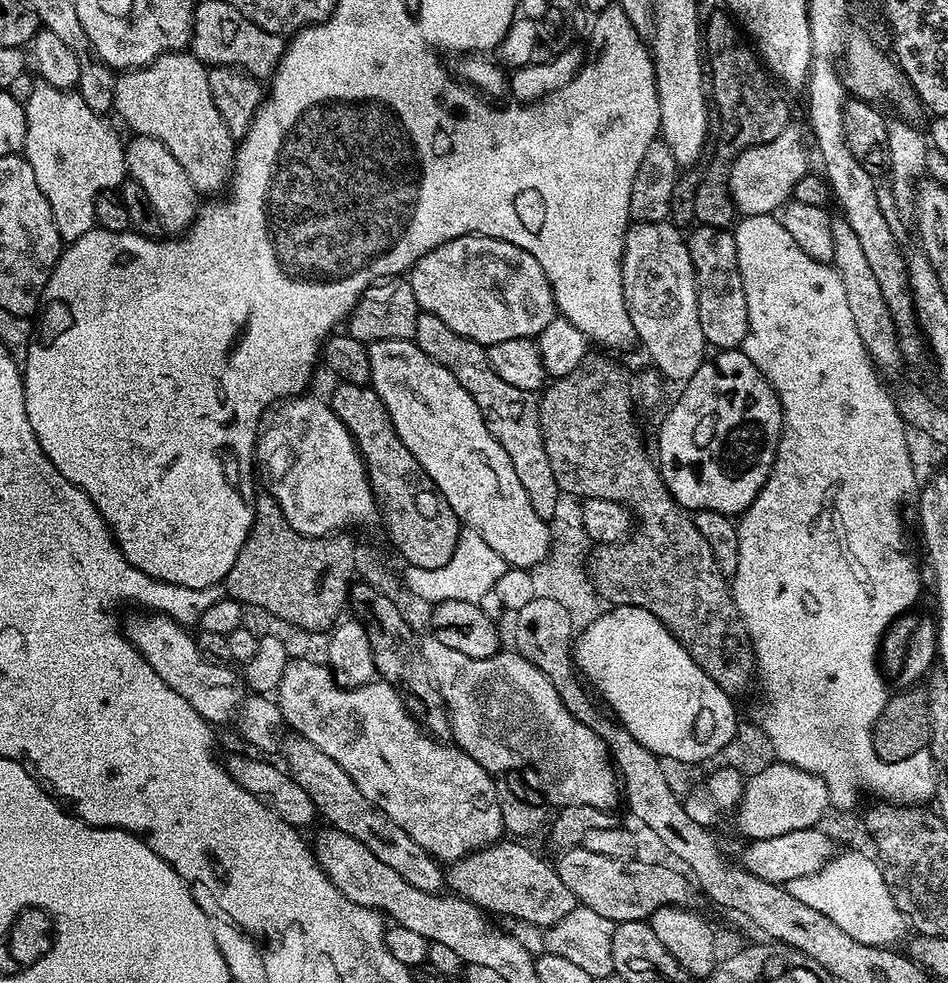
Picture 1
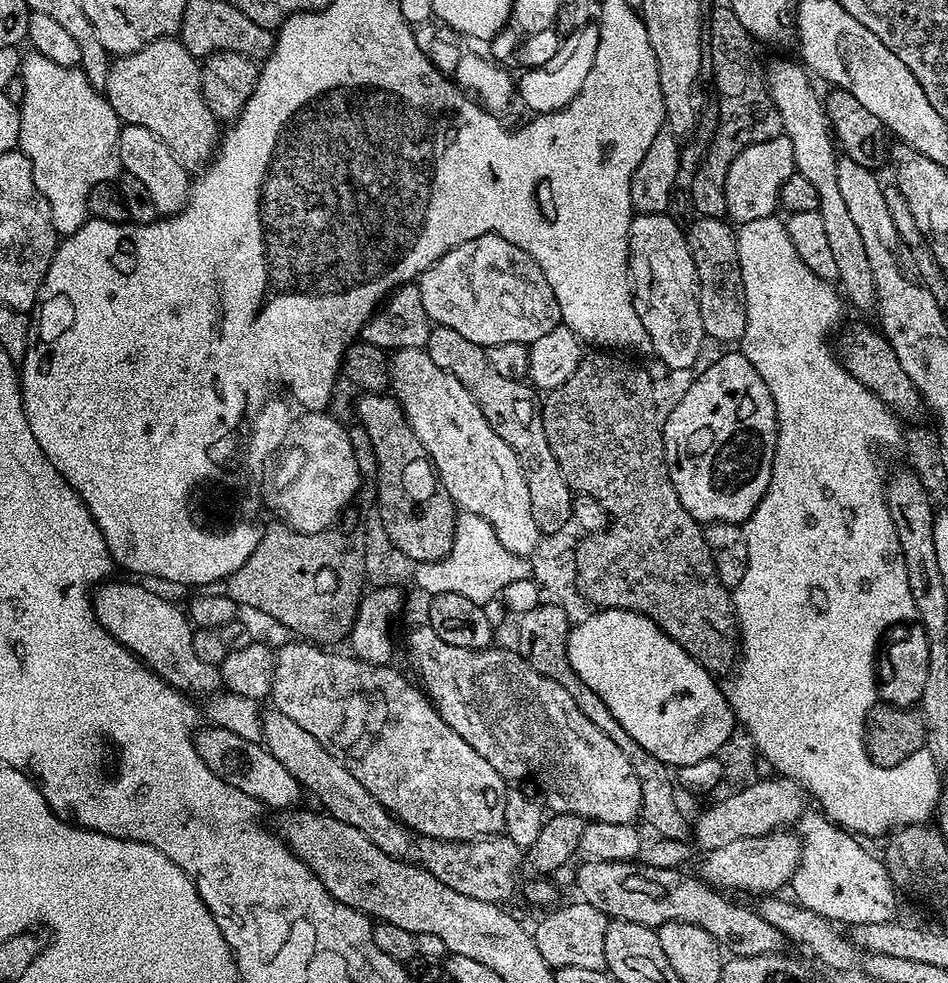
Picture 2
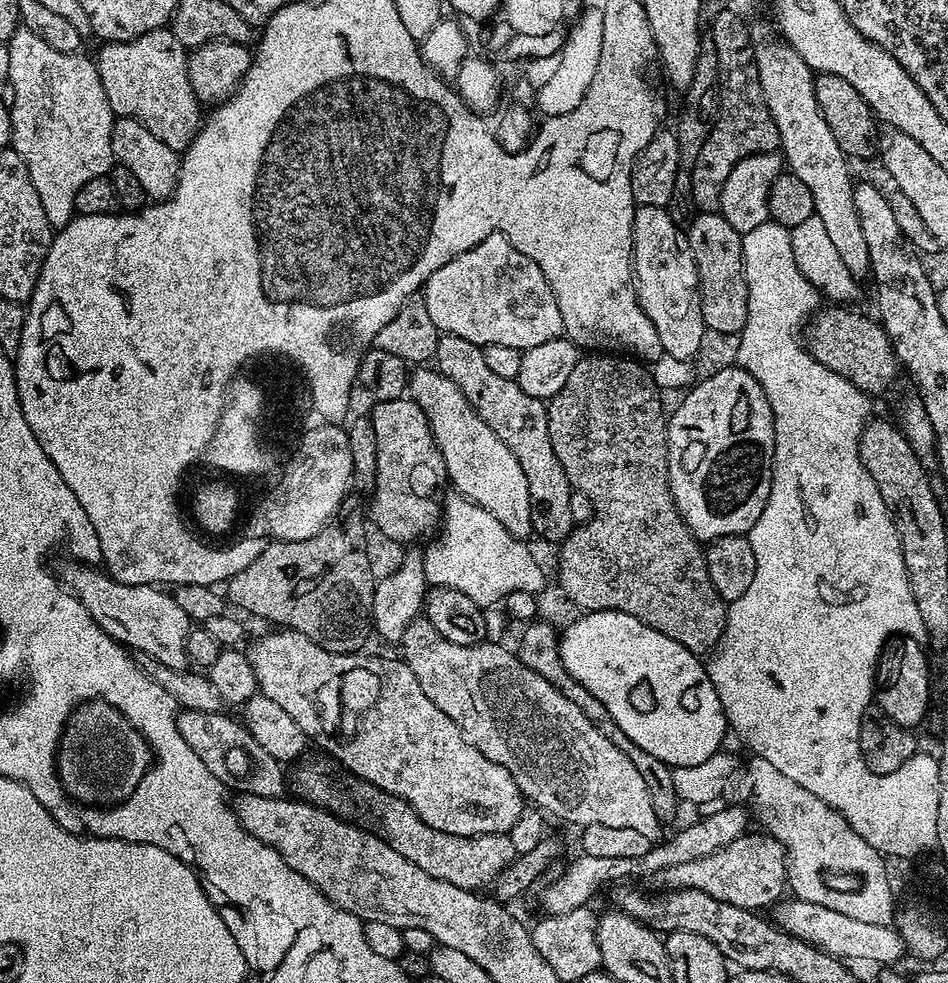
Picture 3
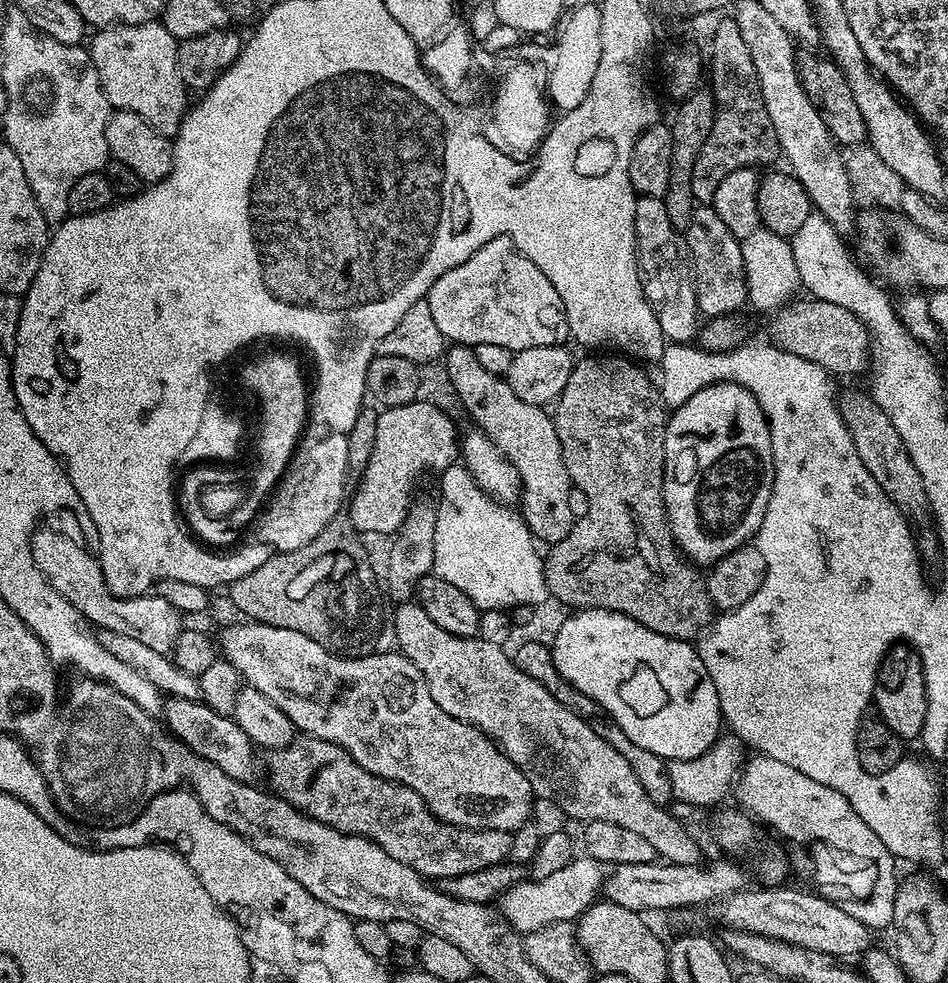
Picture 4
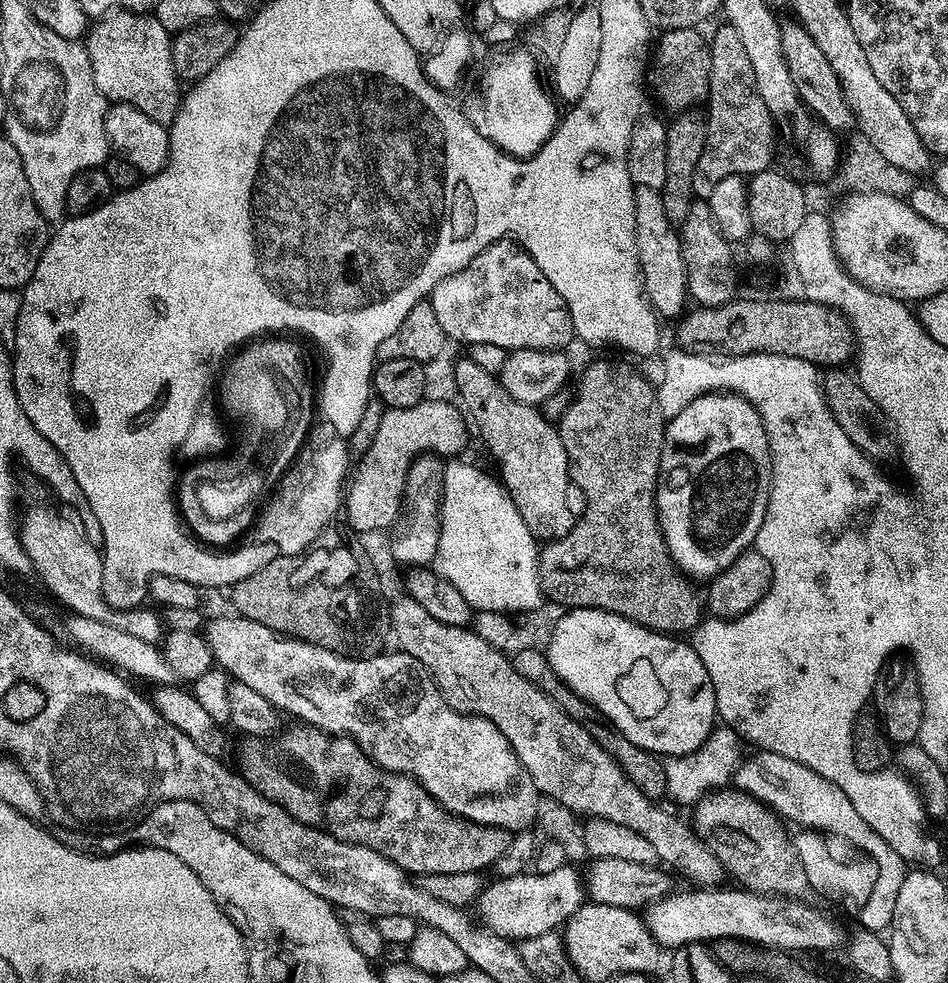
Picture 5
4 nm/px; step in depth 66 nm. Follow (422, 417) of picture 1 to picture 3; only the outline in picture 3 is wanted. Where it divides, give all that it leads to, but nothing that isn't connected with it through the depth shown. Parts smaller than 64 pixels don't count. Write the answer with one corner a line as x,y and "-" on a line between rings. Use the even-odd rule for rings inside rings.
420,366
408,377
407,395
416,401
430,422
451,487
482,506
482,510
494,514
494,518
498,518
512,536
531,537
530,486
526,482
526,474
522,474
522,466
518,466
518,458
514,458
506,442
502,442
502,438
498,438
482,418
478,418
456,383
435,367

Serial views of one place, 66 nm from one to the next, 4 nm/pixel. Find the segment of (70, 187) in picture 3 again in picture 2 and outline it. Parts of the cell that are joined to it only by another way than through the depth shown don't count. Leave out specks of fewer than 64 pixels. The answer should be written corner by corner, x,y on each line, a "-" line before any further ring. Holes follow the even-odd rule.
29,51
20,61
24,93
20,103
19,151
30,162
34,186
50,206
57,237
74,234
90,217
86,198
94,186
115,181
121,175
118,138
122,121
103,93
90,86
79,67
67,68

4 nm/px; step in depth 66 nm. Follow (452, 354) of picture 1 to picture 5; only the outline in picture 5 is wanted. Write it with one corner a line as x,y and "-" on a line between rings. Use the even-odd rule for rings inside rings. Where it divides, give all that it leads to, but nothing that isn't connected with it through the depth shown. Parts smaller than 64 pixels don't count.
461,358
456,364
456,388
464,399
463,411
475,427
476,424
480,427
480,440
492,451
492,456
500,467
498,479
508,492
511,507
518,514
522,514
522,522
526,522
537,541
551,542
566,538
566,534
570,534
570,530
576,524
577,517
570,514
566,503
566,486
570,482
570,477
566,446
562,446
559,427
545,416
537,405
510,398
510,394
506,394
506,390
500,385
499,375
482,370
482,366
476,365
470,359

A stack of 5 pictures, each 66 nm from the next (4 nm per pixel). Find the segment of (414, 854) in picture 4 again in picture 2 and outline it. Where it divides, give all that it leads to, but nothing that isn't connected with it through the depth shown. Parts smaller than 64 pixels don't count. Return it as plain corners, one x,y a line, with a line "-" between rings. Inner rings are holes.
497,834
481,836
479,840
430,840
421,839
414,848
420,855
419,863
442,886
458,890
458,894
467,894
478,898
478,902
490,902
503,905
516,892
516,875
522,872
522,850
510,837

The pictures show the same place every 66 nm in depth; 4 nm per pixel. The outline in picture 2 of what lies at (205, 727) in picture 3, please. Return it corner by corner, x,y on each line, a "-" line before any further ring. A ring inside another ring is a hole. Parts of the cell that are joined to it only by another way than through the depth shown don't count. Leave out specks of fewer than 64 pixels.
213,724
207,727
201,727
194,739
198,758
206,762
212,774
261,804
276,808
275,810
286,810
297,805
294,803
302,797
299,782
267,748
257,741
239,738
238,734
233,734
224,727

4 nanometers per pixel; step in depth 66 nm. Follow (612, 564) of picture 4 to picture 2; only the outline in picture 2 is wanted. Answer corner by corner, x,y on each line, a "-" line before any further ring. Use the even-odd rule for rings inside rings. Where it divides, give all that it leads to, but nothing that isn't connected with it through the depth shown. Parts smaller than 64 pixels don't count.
604,350
593,351
587,358
580,361
578,370
562,382
554,391
543,397
540,413
542,414
542,430
546,430
546,442
550,442
550,451
554,458
558,458
558,466
562,466
562,474
566,482
572,487
573,493
585,492
598,498
606,510
610,521
602,532
585,535
576,545
576,582
581,594
597,609
617,608
630,610
642,614
655,622
666,635
674,642
678,642
694,659
713,674
731,673
738,664
738,625
736,622
736,607
732,604
732,592
718,578
718,570
714,566
714,558
710,554
710,546
704,537
704,528
699,520
695,520
682,506
678,498
678,490
674,490
674,482
670,482
670,470
664,453
664,430
662,416
656,413
656,392
654,381
648,374
647,367
631,364
628,359
620,354
609,354

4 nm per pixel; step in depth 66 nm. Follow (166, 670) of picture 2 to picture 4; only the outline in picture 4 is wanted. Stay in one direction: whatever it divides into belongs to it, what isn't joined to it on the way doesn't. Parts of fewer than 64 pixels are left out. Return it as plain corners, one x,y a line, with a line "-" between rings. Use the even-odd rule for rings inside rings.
68,514
65,520
53,524
41,523
32,534
32,557
38,570
78,610
89,625
105,632
126,634
138,638
138,642
165,654
171,653
182,631
182,616
174,606
157,594
136,596
133,600
119,600
104,581
99,559
94,555
84,539
75,516
-
88,547
88,548
87,548

